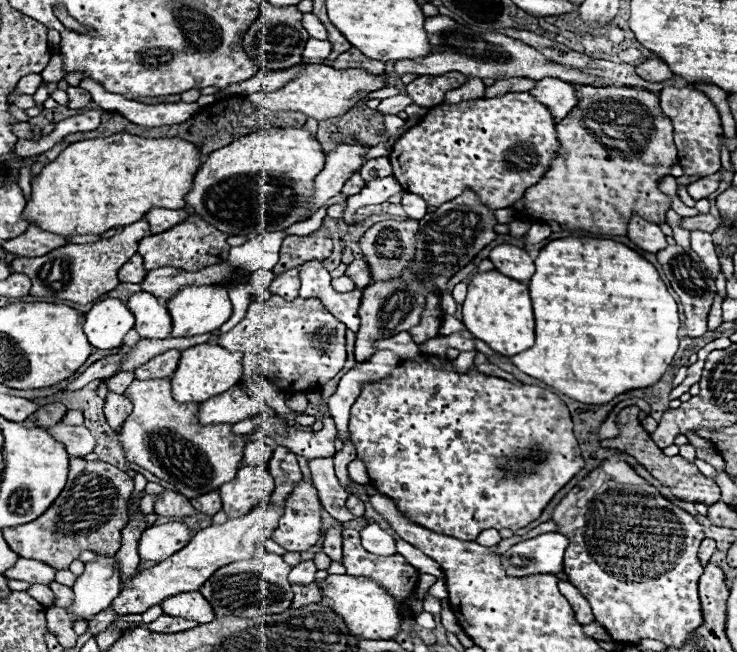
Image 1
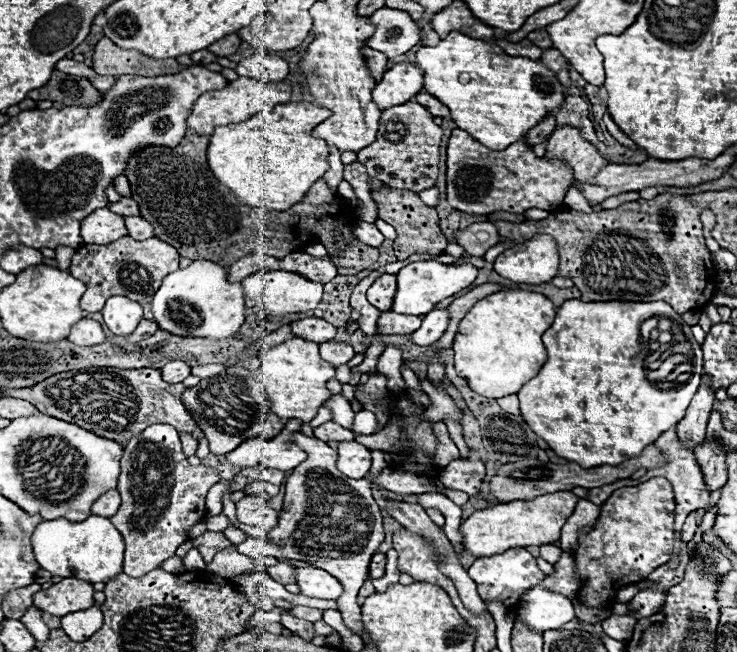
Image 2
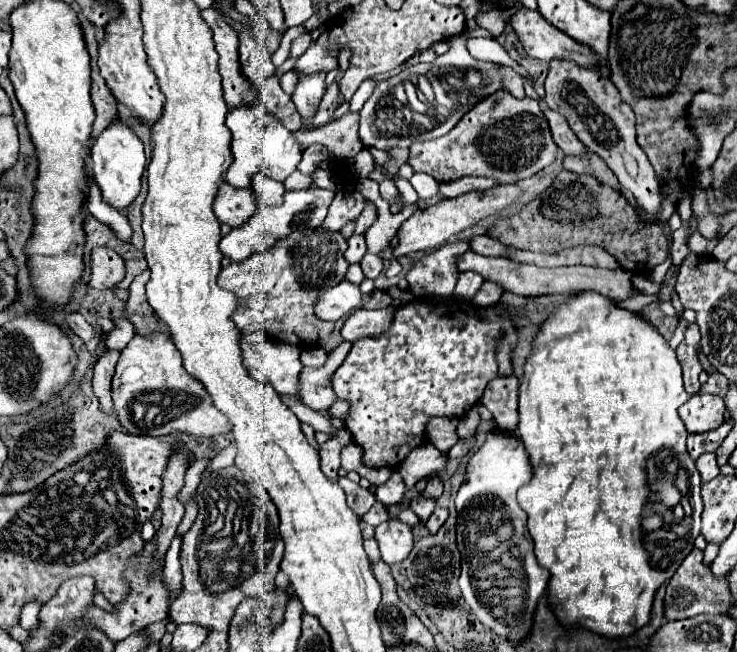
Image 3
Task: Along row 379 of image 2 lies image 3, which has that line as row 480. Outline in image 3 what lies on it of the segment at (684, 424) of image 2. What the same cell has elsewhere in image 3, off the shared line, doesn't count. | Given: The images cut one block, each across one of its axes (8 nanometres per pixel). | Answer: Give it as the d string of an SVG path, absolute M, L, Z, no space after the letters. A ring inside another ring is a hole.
M708 452L708 454L702 454L698 460L696 460L696 468L702 476L702 482L710 482L714 476L720 474L720 468L716 464L716 454Z

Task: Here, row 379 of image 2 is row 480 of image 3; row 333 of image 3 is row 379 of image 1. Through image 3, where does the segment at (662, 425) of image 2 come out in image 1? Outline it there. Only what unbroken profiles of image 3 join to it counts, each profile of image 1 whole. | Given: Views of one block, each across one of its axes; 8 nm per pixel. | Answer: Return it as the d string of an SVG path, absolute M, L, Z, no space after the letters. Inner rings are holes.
M570 236L570 238L558 238L558 240L548 242L540 250L540 256L534 262L536 262L536 274L530 278L528 286L530 286L530 296L532 296L534 316L536 316L536 344L532 348L528 348L526 352L520 352L520 354L510 358L524 374L542 380L548 386L554 386L562 394L566 394L578 402L584 402L584 404L606 404L618 394L624 394L624 392L634 390L634 388L646 388L664 376L666 368L672 364L672 358L678 350L678 328L680 328L678 306L676 306L674 298L670 296L666 284L662 282L658 270L646 258L642 258L638 252L634 252L626 244L620 244L614 240L572 238Z

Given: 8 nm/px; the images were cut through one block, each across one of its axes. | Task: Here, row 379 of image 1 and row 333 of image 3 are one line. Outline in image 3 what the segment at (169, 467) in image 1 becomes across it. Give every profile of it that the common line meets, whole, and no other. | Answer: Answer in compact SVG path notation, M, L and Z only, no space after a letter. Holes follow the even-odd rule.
M158 332L152 338L134 334L130 344L120 352L120 360L116 364L116 374L112 378L112 400L114 400L114 410L116 410L118 420L128 420L130 426L134 426L132 420L146 420L146 436L166 436L172 432L188 432L194 436L214 438L218 434L230 432L230 424L228 424L226 416L222 416L212 406L208 392L198 384L198 380L194 380L190 376L186 378L186 376L188 374L182 366L180 352L176 350L176 346L172 344L168 334ZM152 392L156 392L156 404L148 404L148 396Z

